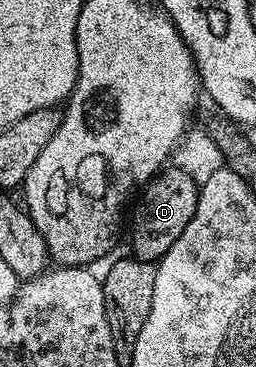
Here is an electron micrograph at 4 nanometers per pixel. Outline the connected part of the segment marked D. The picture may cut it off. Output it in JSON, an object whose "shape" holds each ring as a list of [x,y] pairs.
{"shape":[[[167,166],[151,177],[142,189],[143,197],[135,208],[135,217],[131,220],[130,251],[134,259],[158,262],[161,257],[181,238],[181,230],[189,226],[193,214],[197,210],[200,185],[189,178],[180,168]]]}

